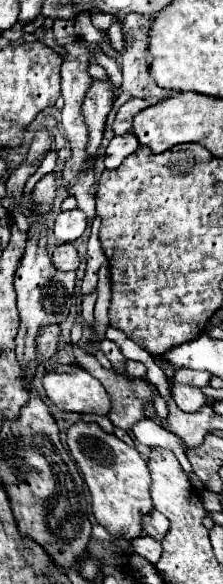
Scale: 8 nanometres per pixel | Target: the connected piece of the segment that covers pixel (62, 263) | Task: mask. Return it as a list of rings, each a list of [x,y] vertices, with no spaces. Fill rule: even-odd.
[[[62,243],[54,249],[52,253],[52,265],[58,271],[76,271],[80,261],[78,261],[78,251],[70,243]]]

